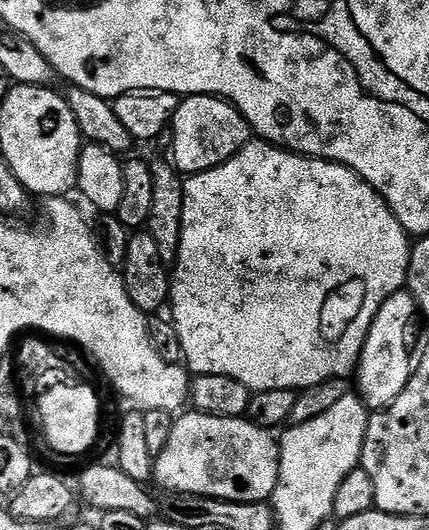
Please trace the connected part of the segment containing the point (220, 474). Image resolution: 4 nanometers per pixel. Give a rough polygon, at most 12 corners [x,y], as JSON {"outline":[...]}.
{"outline":[[186,411],[155,457],[165,492],[268,501],[281,449],[248,418]]}

